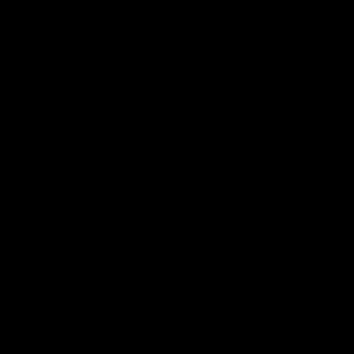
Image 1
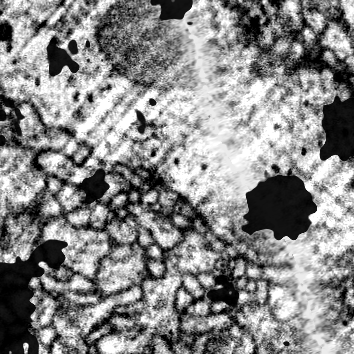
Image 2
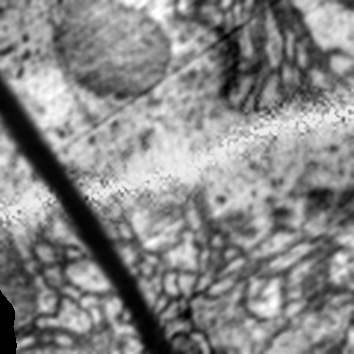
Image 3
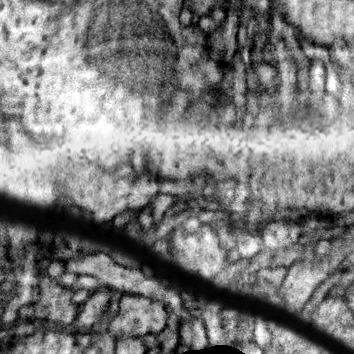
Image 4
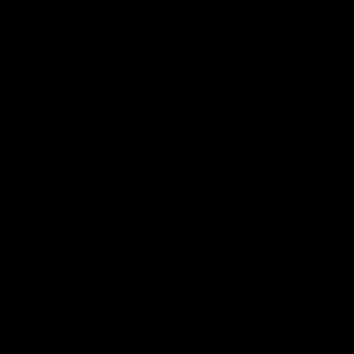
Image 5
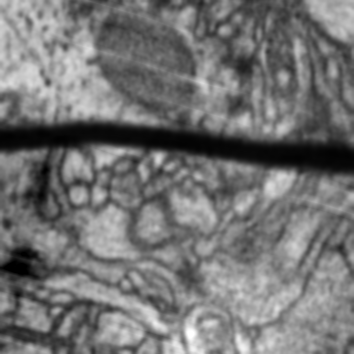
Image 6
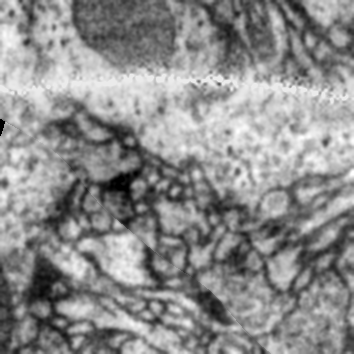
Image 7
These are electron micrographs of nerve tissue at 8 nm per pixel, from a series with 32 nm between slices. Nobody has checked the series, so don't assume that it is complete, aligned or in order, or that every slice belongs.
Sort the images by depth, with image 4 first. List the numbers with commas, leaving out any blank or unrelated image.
4, 6, 7, 3, 2

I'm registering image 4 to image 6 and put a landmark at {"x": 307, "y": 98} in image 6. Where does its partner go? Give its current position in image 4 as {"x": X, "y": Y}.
{"x": 291, "y": 90}

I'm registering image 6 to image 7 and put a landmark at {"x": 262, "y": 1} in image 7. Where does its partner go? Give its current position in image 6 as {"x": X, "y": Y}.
{"x": 284, "y": 23}

